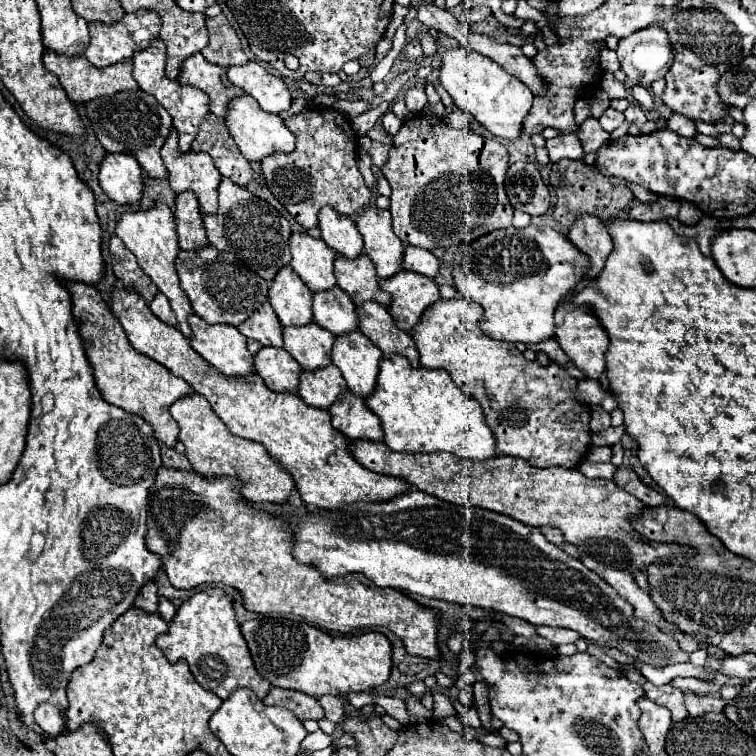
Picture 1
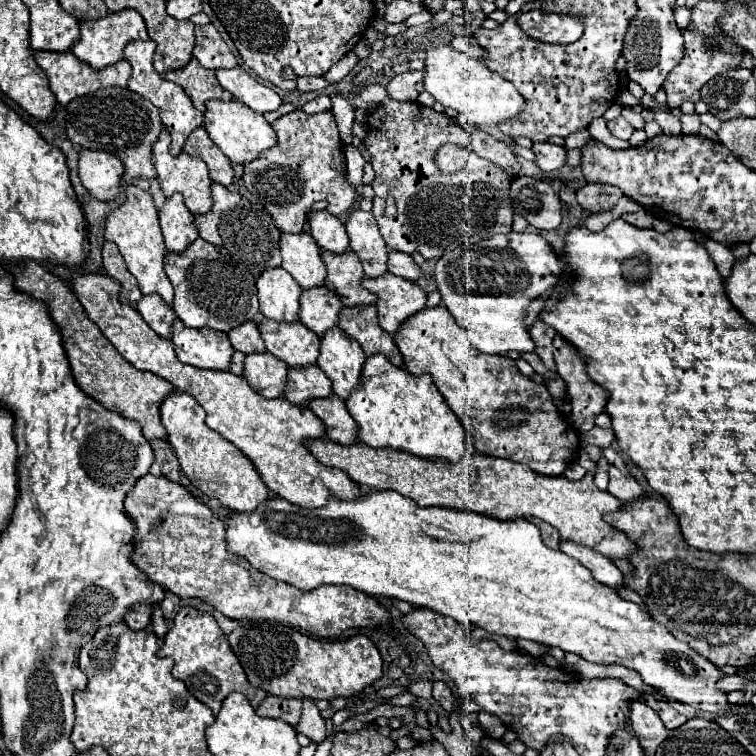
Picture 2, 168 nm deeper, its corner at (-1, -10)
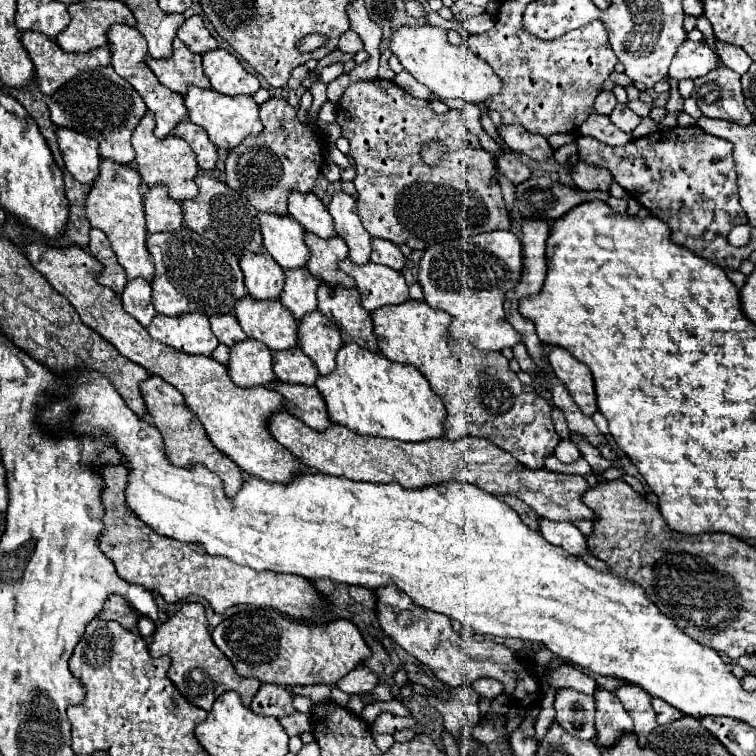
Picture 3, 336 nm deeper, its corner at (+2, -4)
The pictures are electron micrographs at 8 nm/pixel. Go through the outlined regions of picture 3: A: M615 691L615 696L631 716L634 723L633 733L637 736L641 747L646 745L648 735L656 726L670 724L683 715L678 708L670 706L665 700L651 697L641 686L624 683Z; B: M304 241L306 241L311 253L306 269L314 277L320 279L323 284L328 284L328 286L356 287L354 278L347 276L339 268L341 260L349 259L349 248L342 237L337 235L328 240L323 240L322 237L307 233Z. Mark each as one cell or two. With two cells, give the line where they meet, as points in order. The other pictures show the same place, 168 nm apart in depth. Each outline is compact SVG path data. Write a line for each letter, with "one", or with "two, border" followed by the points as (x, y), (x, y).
A: two, border (651, 697), (650, 703), (659, 724)
B: one

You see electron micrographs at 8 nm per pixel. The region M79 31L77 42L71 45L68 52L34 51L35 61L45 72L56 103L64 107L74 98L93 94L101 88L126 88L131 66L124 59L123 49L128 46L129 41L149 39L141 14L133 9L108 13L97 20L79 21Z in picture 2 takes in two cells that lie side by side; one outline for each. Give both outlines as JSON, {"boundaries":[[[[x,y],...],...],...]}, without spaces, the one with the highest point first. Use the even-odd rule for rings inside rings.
{"boundaries":[[[[125,9],[119,12],[108,13],[104,18],[97,20],[79,21],[80,35],[75,44],[71,45],[70,52],[94,70],[102,70],[113,63],[124,59],[123,49],[129,41],[149,39],[145,22],[136,10]]],[[[50,50],[34,51],[35,61],[45,72],[48,78],[49,89],[53,92],[56,103],[64,107],[73,101],[74,98],[93,94],[94,91],[101,88],[110,88],[112,86],[120,86],[126,88],[129,82],[131,66],[128,60],[113,63],[112,66],[107,66],[102,70],[94,70],[89,64],[78,60],[72,52],[50,52]]]]}

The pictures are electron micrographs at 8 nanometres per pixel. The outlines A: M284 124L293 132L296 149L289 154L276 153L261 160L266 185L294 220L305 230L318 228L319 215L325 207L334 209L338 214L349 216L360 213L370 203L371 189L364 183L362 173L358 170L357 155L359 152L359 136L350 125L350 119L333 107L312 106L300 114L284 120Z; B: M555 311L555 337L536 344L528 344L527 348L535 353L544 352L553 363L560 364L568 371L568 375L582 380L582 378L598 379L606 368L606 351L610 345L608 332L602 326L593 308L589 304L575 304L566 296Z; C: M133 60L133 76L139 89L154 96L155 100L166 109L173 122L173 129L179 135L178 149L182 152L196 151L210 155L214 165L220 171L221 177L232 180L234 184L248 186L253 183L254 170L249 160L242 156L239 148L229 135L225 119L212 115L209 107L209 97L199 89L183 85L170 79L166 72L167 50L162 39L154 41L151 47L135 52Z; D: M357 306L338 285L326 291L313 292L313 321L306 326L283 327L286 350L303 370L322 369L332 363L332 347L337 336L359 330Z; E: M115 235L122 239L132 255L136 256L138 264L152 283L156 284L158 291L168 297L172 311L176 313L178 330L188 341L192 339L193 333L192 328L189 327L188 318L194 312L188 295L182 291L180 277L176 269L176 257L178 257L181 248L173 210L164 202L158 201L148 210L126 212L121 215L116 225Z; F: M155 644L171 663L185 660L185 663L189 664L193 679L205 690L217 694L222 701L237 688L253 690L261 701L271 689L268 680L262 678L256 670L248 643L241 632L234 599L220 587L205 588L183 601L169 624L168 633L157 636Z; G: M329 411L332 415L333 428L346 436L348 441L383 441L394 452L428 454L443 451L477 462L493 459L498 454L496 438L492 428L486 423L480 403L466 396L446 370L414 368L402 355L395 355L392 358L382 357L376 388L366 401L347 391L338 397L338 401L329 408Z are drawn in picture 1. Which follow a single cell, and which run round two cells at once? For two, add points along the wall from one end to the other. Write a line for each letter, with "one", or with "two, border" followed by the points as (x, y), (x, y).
A: one
B: two, border (555, 336), (555, 340), (561, 349), (585, 376)
C: two, border (209, 112), (198, 125), (199, 129), (190, 145), (191, 150)
D: two, border (313, 321), (325, 329), (336, 336)
E: one
F: one
G: two, border (365, 401), (367, 407), (381, 424), (383, 441)

